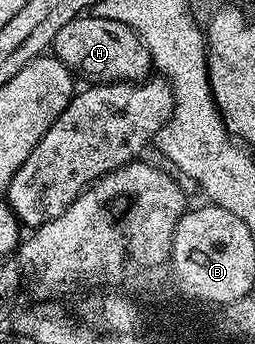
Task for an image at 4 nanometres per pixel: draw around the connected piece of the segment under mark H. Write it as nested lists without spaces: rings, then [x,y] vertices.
[[[79,16],[73,18],[60,32],[56,32],[54,45],[52,47],[53,57],[58,58],[79,79],[87,78],[90,84],[101,84],[104,82],[140,82],[151,73],[152,63],[150,53],[142,39],[132,27],[120,24],[118,19],[104,20],[93,16]]]

